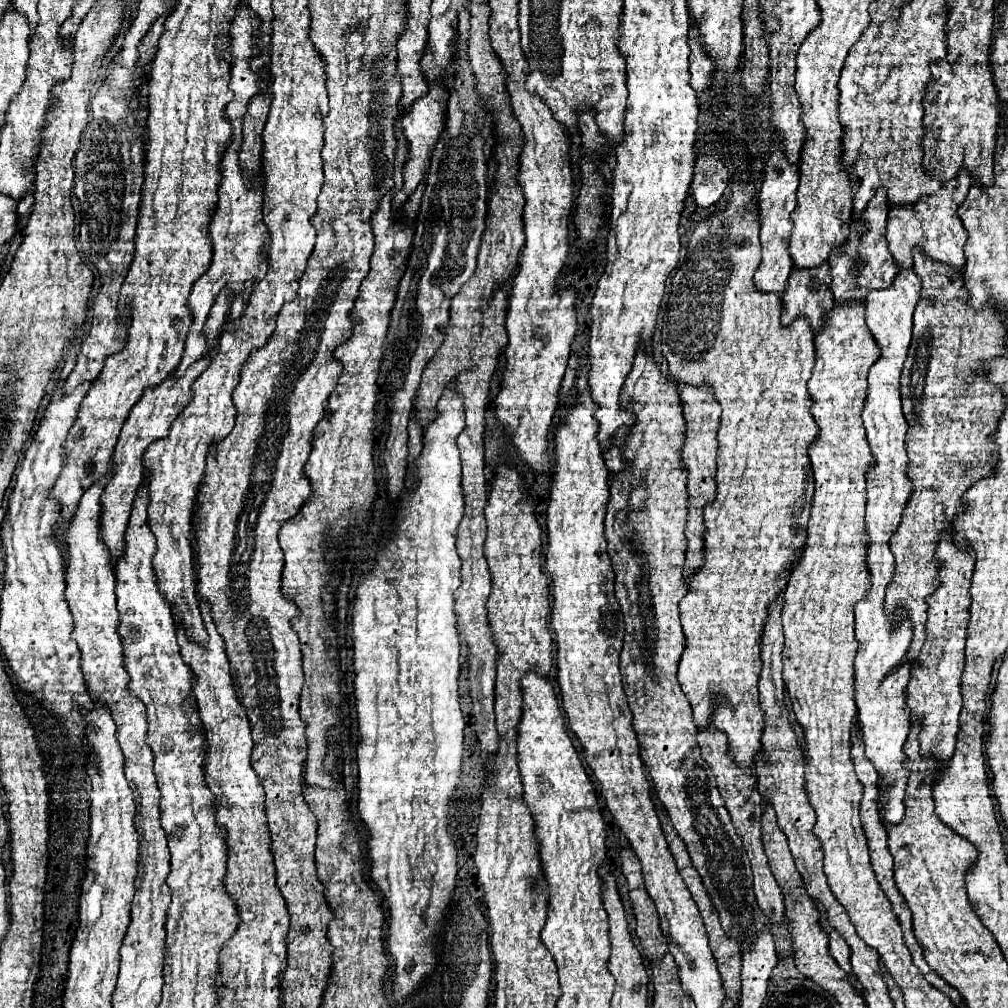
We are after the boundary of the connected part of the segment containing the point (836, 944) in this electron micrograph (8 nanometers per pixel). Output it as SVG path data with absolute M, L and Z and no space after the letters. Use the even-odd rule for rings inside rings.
M832 931L832 933L830 933L830 951L834 953L834 959L838 961L838 965L840 965L840 967L850 969L848 955L846 955L846 953L850 953L850 949L848 949L846 941L844 941L836 931Z

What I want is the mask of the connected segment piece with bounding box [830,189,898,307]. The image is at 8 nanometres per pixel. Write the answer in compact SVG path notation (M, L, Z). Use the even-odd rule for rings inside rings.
M878 189L874 199L868 203L868 209L864 211L864 221L868 223L866 225L866 233L860 235L860 229L854 225L850 225L850 239L848 239L848 245L846 245L846 255L834 255L834 259L830 259L830 273L832 273L832 285L830 285L830 291L834 295L834 303L846 307L854 301L866 301L866 295L872 291L872 289L888 289L892 283L894 283L894 277L898 271L894 271L894 257L890 255L888 251L888 241L886 241L886 219L888 219L888 203L886 203L886 191Z

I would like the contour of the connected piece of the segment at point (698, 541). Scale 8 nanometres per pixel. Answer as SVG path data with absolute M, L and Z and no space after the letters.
M680 385L680 397L684 403L684 419L686 419L686 433L684 433L684 467L688 471L688 523L686 523L686 561L684 561L684 575L694 573L702 565L702 535L704 535L704 523L702 523L702 507L710 503L716 495L716 483L714 483L714 471L716 471L716 431L718 431L718 419L720 419L720 407L714 395L710 395L708 387L690 387Z

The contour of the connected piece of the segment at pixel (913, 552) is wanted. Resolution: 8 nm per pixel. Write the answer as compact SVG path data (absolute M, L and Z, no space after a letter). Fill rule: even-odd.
M914 255L914 271L922 279L920 301L914 311L914 337L910 343L910 353L902 371L902 409L908 423L906 433L906 451L908 451L908 479L912 481L910 499L902 511L902 521L896 533L890 537L890 549L896 557L894 563L894 579L886 591L886 607L906 607L910 611L910 619L914 625L914 639L910 651L906 653L912 663L918 657L918 651L926 639L926 597L934 593L938 587L936 569L938 561L934 559L936 543L940 539L942 529L952 529L952 517L958 511L958 497L962 491L980 479L982 475L990 475L990 467L994 467L994 447L986 443L986 435L994 431L998 423L998 415L1002 415L1002 391L986 379L978 379L968 375L968 371L980 371L980 363L994 355L1002 355L1004 345L1004 327L1000 317L990 311L970 311L966 303L966 287L960 271L950 271L944 263L930 263L926 255ZM966 379L970 379L970 387L966 387Z

